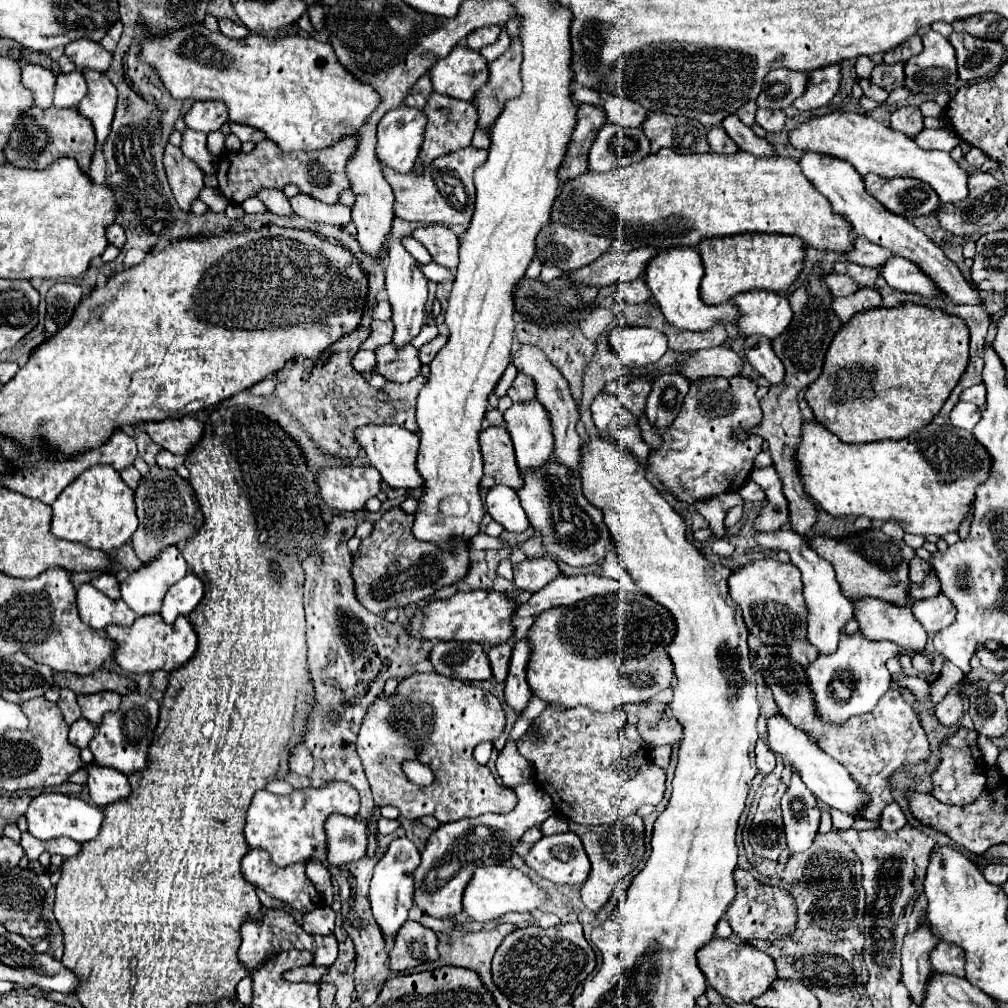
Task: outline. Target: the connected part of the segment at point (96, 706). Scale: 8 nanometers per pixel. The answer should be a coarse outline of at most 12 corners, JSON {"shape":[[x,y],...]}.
{"shape":[[117,692],[81,694],[83,718],[99,726],[107,712],[117,712]]}

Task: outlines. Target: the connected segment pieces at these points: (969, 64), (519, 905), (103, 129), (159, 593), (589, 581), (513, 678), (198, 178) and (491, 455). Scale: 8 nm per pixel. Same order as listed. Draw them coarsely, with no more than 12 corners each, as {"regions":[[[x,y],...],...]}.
{"regions":[[[953,32],[961,80],[987,76],[1001,64],[1007,48]],[[507,864],[475,870],[465,914],[535,912],[547,892]],[[85,68],[89,92],[79,112],[107,140],[117,90],[103,72]],[[177,546],[133,570],[121,598],[137,616],[157,614],[187,574]],[[599,574],[563,576],[517,608],[539,616],[589,596],[621,594],[623,586]],[[527,640],[513,646],[505,704],[521,716],[531,700]],[[167,144],[163,164],[179,208],[191,212],[201,168]],[[503,426],[479,434],[483,488],[523,486],[513,442]]]}

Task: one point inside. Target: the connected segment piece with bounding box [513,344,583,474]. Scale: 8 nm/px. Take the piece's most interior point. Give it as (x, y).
(554, 394)

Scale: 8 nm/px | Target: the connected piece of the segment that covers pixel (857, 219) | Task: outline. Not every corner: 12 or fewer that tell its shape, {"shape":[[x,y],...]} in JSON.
{"shape":[[807,152],[803,174],[859,236],[915,260],[955,304],[979,294],[845,160]]}

